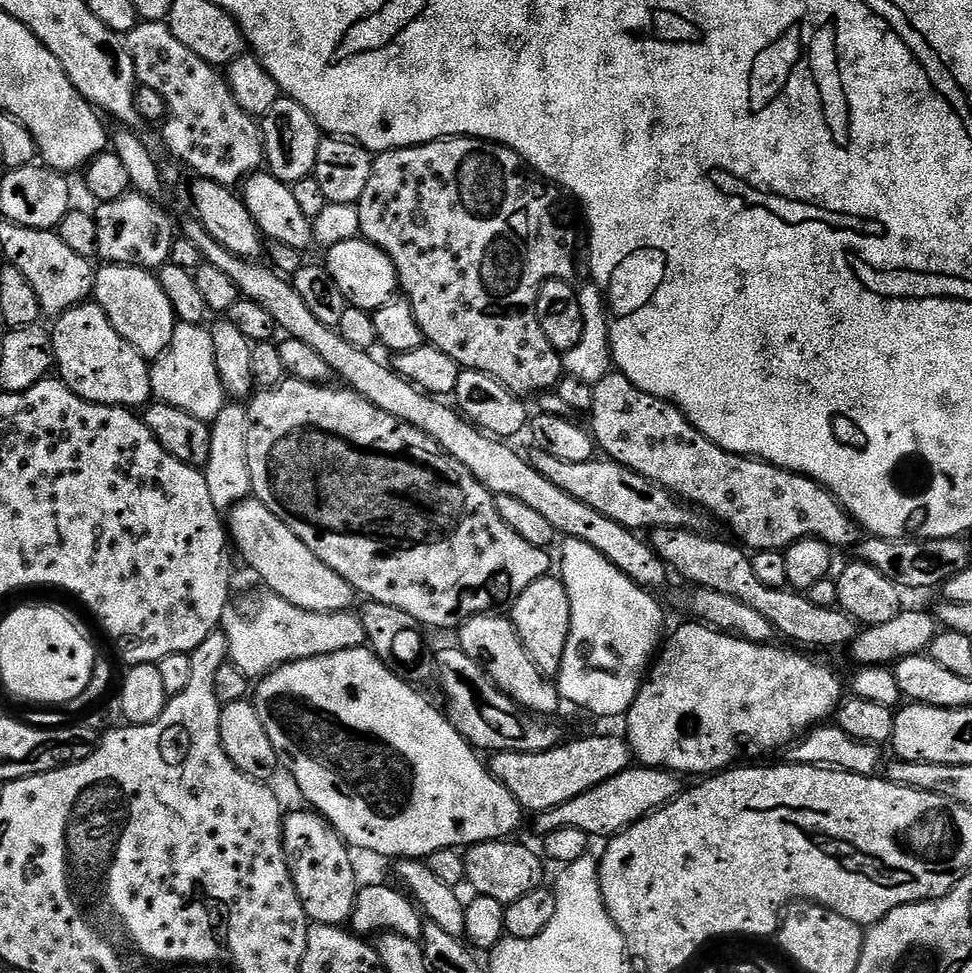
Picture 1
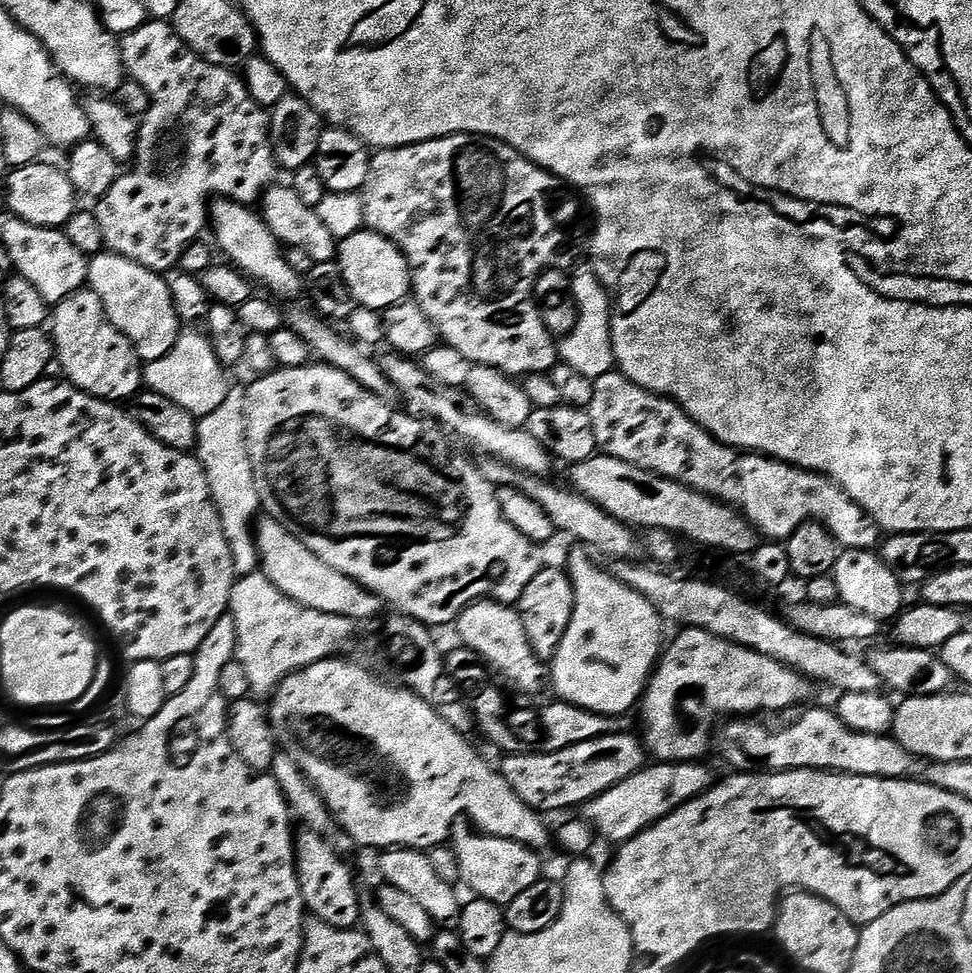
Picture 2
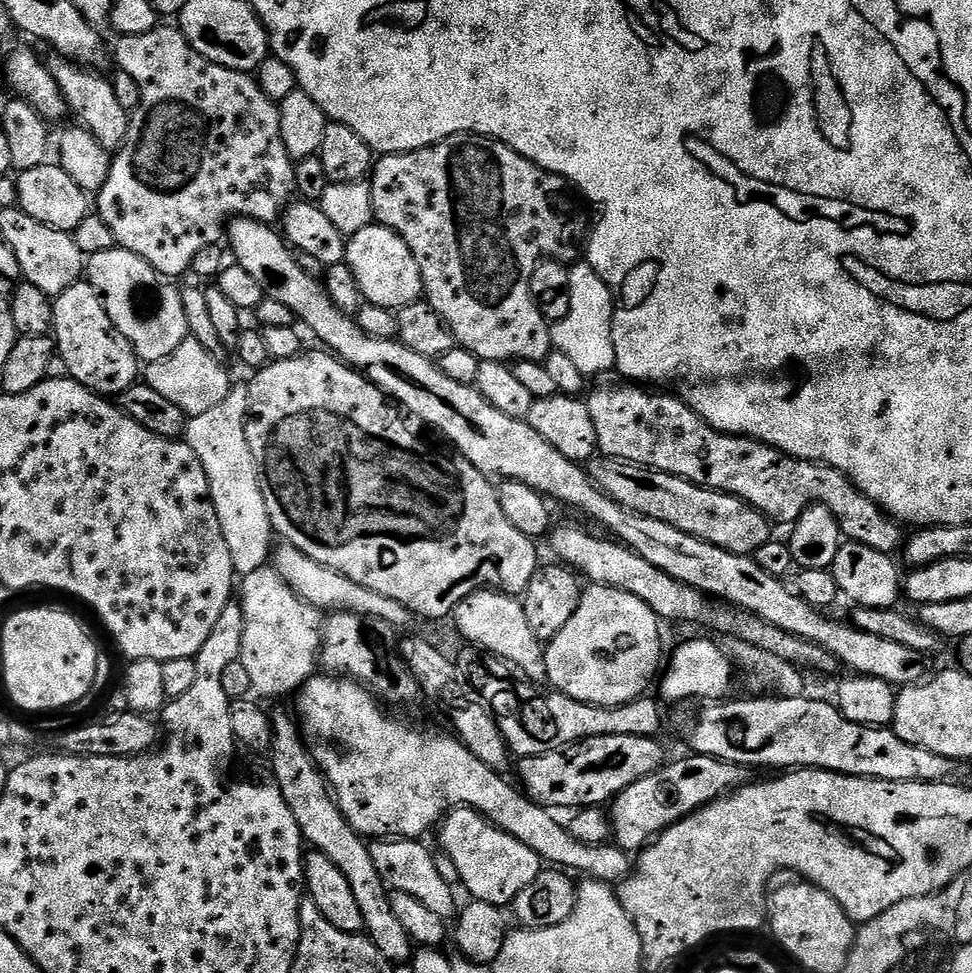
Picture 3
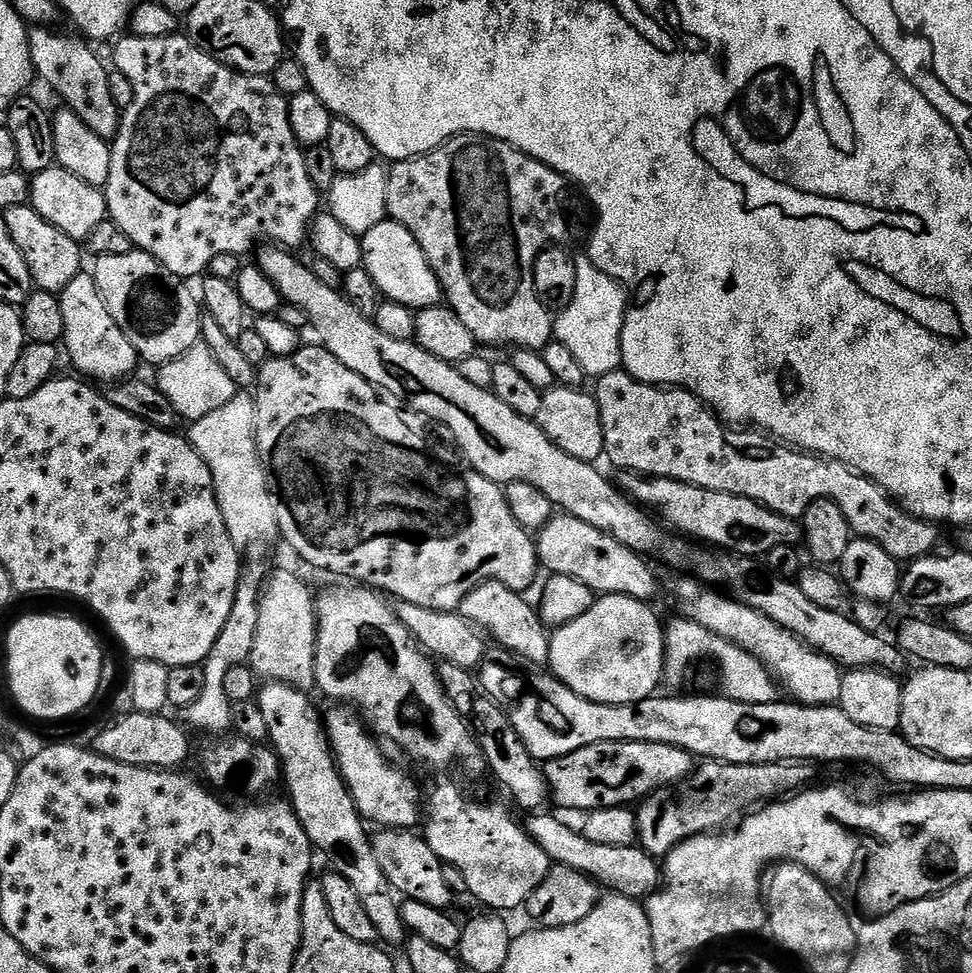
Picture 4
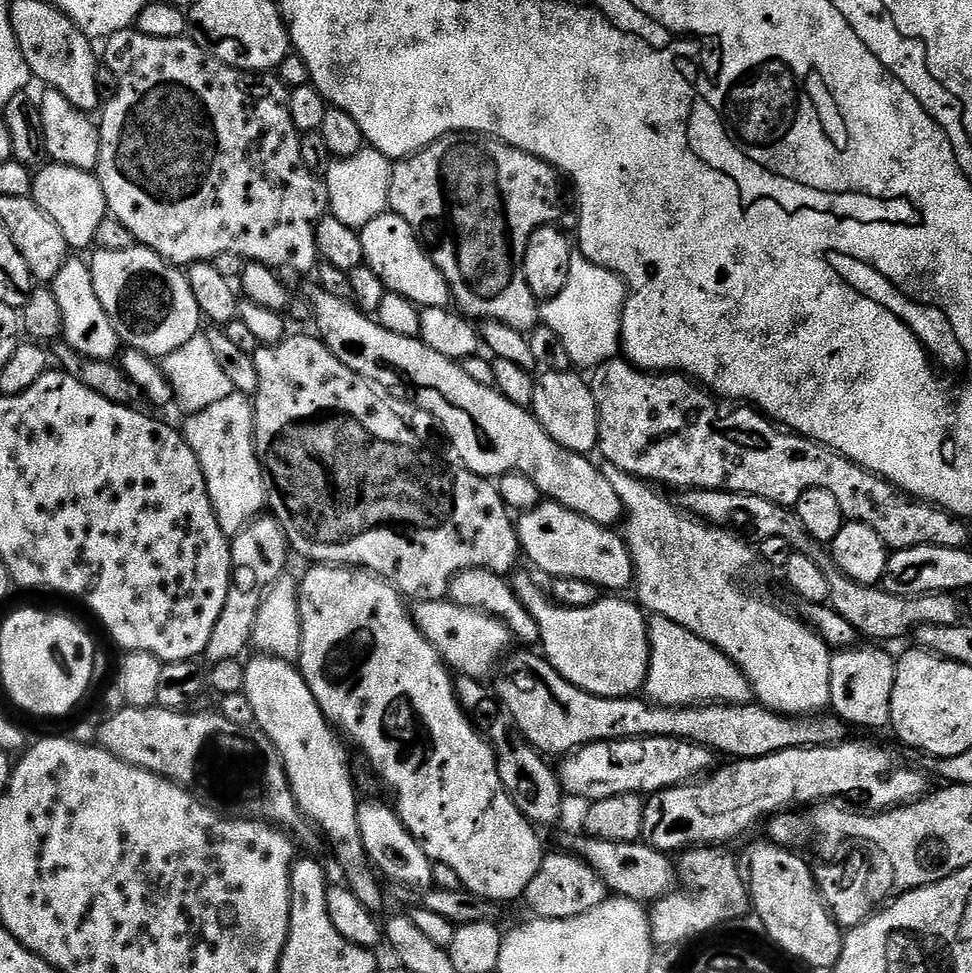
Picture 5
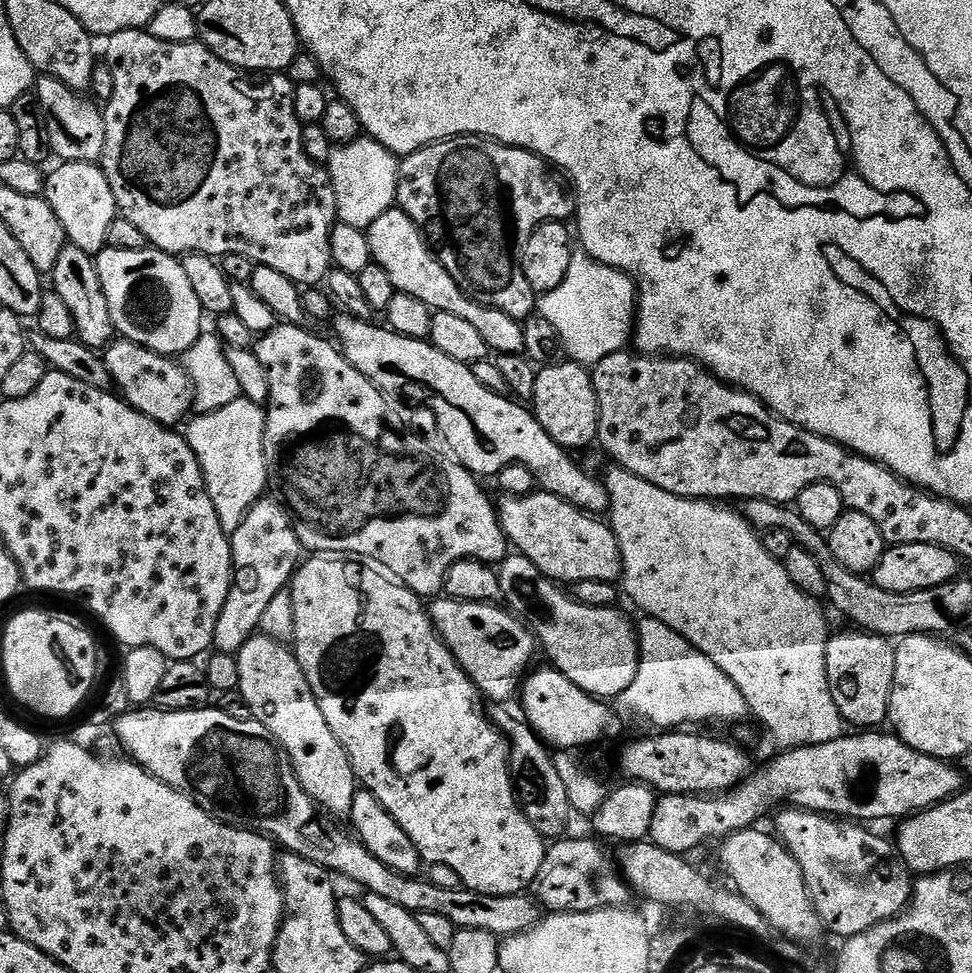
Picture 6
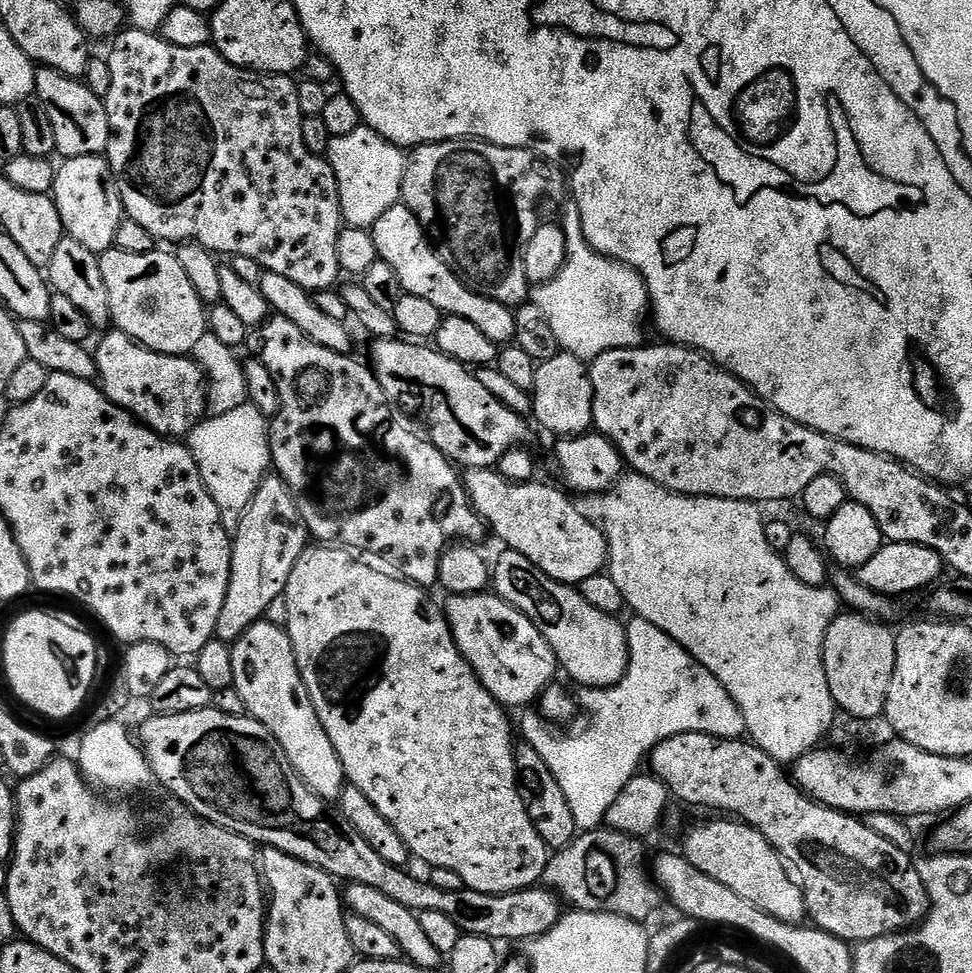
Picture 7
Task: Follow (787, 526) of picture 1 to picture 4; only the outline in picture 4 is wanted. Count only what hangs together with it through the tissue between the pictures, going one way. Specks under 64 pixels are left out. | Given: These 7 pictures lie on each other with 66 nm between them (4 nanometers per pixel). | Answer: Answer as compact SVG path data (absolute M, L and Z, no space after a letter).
M623 370L607 372L595 384L594 395L604 439L604 456L612 459L617 464L617 469L674 479L710 490L722 490L726 494L738 494L778 514L793 518L799 517L811 500L829 500L834 502L834 506L838 506L838 510L842 510L849 529L859 539L882 546L882 550L886 550L886 554L893 556L897 562L907 562L933 551L932 546L937 542L939 530L941 531L933 521L911 516L870 478L842 462L797 450L783 442L777 442L759 430L731 432L730 429L723 428L728 426L722 423L721 417L707 404L703 404L693 392L687 392L684 388L643 384Z

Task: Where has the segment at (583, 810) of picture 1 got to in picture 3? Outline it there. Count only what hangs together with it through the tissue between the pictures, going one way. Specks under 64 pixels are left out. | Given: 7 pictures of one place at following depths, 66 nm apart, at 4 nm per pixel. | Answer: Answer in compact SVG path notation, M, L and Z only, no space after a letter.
M687 754L681 760L665 763L654 774L638 778L632 786L626 786L610 804L612 836L617 848L629 854L639 853L648 847L661 832L674 826L682 818L706 807L719 796L727 796L749 783L750 772L718 758Z

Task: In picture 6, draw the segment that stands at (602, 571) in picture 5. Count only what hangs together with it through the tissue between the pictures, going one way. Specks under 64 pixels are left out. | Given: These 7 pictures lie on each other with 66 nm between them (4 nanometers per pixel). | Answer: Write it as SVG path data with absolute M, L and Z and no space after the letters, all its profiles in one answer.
M543 490L528 496L504 496L501 501L498 504L500 525L508 535L509 545L519 555L530 558L549 580L568 580L573 585L583 580L610 584L621 579L618 542L603 519L581 512L573 504Z

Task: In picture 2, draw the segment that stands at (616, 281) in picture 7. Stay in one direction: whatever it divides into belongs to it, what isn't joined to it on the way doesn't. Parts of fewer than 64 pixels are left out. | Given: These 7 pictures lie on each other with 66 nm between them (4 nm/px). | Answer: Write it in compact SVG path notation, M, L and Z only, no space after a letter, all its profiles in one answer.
M579 272L571 277L576 325L559 341L558 356L563 364L574 366L578 374L586 374L586 378L594 381L616 368L616 355L612 349L612 301L595 272Z

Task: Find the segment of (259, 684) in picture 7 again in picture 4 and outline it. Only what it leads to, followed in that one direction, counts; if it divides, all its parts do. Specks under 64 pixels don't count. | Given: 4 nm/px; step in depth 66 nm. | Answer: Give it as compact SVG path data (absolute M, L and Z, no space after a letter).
M279 682L264 685L259 689L258 703L262 718L266 718L268 740L280 760L282 784L288 787L287 803L291 804L292 812L308 835L313 849L332 863L329 864L331 871L342 874L342 878L350 882L374 930L378 930L380 940L385 945L396 944L400 939L401 943L406 929L397 897L374 859L372 838L369 829L364 829L366 821L354 806L352 795L336 769L321 713L316 713L315 706L308 701L307 691Z

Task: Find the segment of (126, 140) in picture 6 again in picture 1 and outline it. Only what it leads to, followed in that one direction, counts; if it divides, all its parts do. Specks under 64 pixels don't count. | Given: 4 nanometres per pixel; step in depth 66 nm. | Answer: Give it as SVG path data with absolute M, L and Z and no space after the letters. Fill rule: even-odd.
M164 22L137 23L135 30L127 33L126 43L137 81L156 90L165 102L164 144L174 159L193 168L197 177L229 186L261 171L265 163L261 125L257 117L238 106L225 73L217 65L207 64L194 50L182 46ZM129 190L114 202L100 204L94 215L98 226L97 257L104 264L128 264L131 268L155 270L169 263L178 235L178 224L156 200Z

